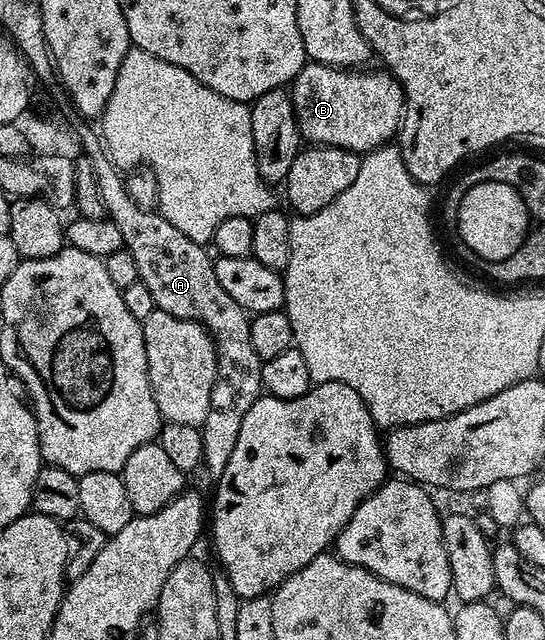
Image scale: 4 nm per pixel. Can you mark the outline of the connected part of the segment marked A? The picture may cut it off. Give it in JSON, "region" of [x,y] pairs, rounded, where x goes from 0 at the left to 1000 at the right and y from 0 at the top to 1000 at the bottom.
{"region":[[[187,225],[165,228],[163,247],[194,341],[215,348],[226,369],[226,381],[251,411],[255,438],[266,442],[266,448],[273,448],[286,483],[310,492],[325,492],[325,498],[369,505],[391,530],[398,555],[398,586],[391,598],[391,617],[383,617],[383,648],[376,648],[376,661],[369,666],[371,731],[380,733],[387,748],[400,748],[413,736],[413,723],[420,723],[420,711],[428,711],[442,659],[457,636],[464,636],[464,630],[484,613],[479,592],[484,566],[472,548],[464,548],[464,530],[457,523],[461,495],[453,484],[444,483],[413,456],[413,448],[406,448],[389,397],[380,397],[382,391],[374,384],[347,373],[347,367],[332,367],[332,361],[325,361],[325,355],[317,355],[317,348],[310,348],[310,342],[303,342],[297,333],[283,325],[268,327],[240,309],[240,302],[226,284],[228,272],[196,244]]]}

